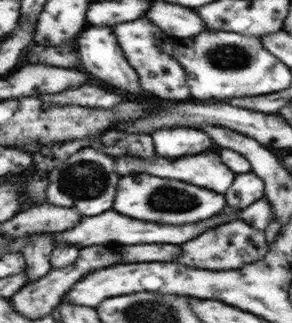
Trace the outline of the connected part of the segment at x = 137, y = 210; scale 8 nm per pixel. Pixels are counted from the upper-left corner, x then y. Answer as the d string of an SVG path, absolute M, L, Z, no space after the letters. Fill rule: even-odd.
M136 173L120 177L118 193L115 195L114 211L128 215L132 219L144 219L144 221L156 221L156 223L196 223L202 219L208 219L216 213L220 213L226 207L224 195L212 193L202 187L194 187L190 183L180 183L172 179L158 179L152 175ZM180 185L180 189L176 187Z

